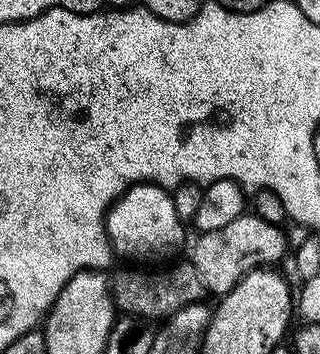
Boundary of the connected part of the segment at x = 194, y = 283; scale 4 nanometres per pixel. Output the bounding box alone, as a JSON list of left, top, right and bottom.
[111,263,206,319]

